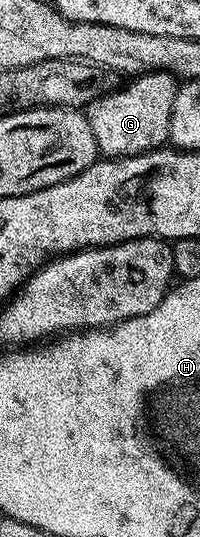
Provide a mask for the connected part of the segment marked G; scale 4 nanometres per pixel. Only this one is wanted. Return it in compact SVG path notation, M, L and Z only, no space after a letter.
M148 71L124 83L127 83L124 87L116 86L107 94L97 96L85 108L89 129L93 129L100 156L108 159L143 155L164 146L168 142L173 101L180 89L175 76L168 71Z

